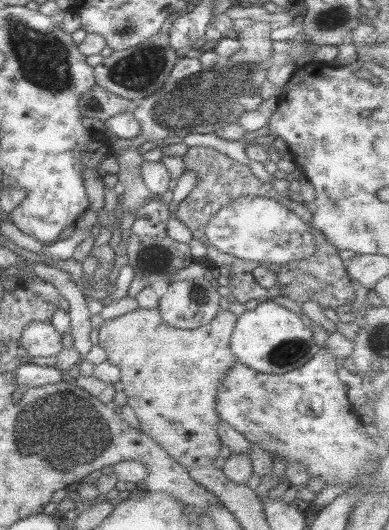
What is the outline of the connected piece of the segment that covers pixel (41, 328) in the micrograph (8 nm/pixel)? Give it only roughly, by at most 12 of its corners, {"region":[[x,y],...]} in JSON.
{"region":[[31,322],[18,342],[27,356],[56,356],[61,334],[49,322]]}

